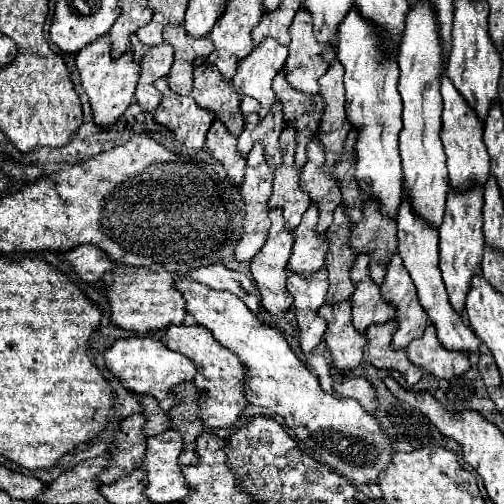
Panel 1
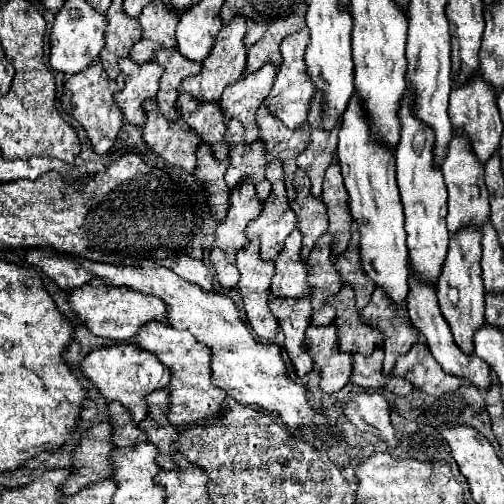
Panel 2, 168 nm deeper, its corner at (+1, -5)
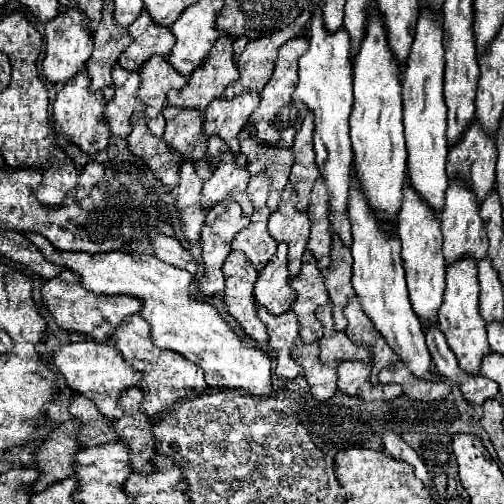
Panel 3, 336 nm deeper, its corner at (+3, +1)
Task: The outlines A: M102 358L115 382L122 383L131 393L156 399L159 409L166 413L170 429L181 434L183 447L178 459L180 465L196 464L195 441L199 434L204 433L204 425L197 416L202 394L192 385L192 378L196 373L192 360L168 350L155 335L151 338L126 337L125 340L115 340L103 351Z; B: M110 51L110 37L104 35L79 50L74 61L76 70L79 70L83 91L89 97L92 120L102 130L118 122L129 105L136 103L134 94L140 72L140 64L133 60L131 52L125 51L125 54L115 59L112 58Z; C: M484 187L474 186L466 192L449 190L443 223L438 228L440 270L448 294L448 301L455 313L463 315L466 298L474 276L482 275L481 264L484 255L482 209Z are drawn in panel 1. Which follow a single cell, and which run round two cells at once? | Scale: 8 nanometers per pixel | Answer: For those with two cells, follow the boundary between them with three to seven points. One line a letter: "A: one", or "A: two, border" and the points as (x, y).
A: two, border (191, 381), (178, 383), (170, 391), (175, 398), (175, 402), (165, 412)
B: one
C: one

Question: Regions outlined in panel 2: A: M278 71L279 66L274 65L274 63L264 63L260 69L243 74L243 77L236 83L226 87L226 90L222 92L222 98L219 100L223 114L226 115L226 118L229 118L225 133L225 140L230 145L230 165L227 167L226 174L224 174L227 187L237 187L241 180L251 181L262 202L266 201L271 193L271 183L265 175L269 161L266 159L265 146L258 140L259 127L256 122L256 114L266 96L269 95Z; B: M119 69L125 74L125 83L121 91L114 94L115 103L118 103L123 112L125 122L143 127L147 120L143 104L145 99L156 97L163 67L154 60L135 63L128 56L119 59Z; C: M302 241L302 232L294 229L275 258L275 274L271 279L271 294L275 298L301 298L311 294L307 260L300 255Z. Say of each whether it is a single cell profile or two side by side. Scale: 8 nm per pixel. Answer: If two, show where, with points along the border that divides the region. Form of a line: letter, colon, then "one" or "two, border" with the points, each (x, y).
A: two, border (229, 119), (234, 117), (241, 123), (244, 128), (243, 137), (246, 142), (257, 140)
B: one
C: one

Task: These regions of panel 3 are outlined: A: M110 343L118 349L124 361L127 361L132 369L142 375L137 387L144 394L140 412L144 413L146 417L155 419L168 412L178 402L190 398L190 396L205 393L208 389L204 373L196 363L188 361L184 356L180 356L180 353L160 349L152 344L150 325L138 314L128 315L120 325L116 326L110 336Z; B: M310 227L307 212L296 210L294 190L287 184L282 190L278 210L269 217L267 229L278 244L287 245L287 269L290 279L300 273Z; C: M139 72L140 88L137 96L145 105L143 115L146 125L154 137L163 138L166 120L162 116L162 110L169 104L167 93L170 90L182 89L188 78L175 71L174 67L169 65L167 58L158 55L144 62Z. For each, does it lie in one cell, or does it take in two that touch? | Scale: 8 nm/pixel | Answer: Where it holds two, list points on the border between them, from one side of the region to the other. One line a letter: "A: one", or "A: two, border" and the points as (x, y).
A: one
B: one
C: one

